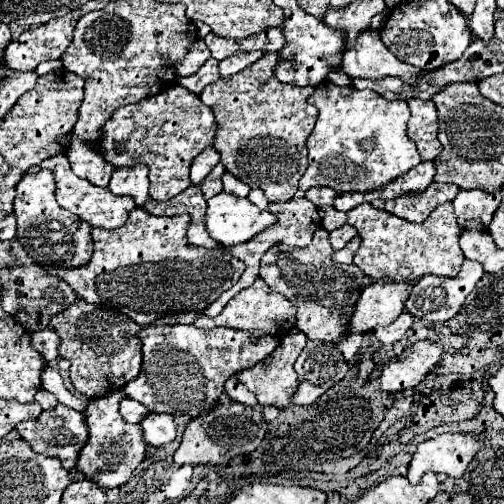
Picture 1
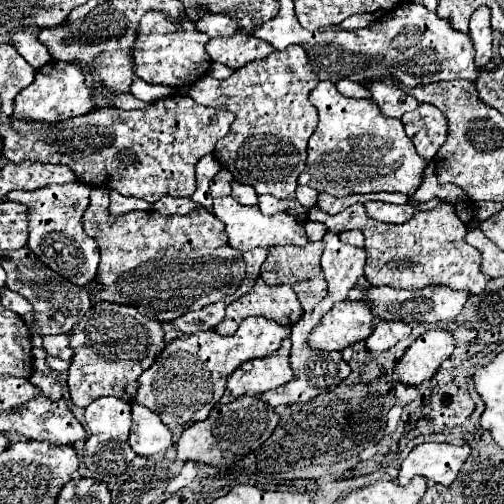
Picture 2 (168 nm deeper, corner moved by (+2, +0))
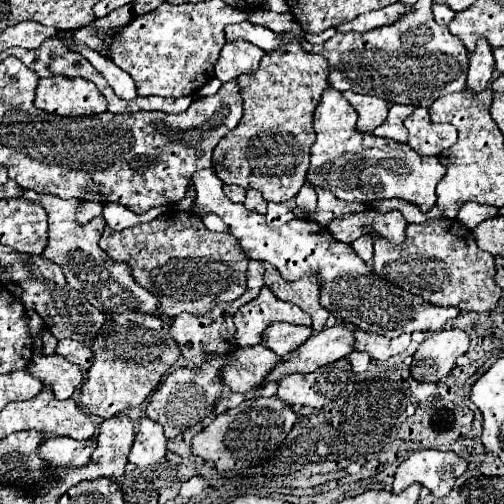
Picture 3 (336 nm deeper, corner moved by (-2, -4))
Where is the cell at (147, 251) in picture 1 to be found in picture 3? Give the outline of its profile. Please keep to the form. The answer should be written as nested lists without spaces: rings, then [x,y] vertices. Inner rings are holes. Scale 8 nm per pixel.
[[[167,211],[151,223],[115,233],[103,229],[99,247],[115,261],[127,263],[137,285],[159,297],[159,315],[173,319],[181,313],[205,315],[221,303],[241,297],[247,281],[247,255],[231,233],[209,231],[191,211]]]

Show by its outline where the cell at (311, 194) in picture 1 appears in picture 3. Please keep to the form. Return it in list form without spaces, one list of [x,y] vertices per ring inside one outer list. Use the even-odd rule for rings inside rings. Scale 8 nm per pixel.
[[[303,185],[301,187],[301,193],[295,197],[295,201],[297,201],[297,207],[301,209],[301,211],[305,211],[305,213],[311,213],[315,207],[317,207],[317,193],[315,193],[315,189],[311,189],[311,185]]]

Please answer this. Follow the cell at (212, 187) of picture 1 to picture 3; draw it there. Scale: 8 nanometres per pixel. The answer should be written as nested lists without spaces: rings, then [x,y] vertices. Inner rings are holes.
[[[223,185],[223,191],[233,203],[243,203],[245,201],[245,189],[239,187],[239,185]]]

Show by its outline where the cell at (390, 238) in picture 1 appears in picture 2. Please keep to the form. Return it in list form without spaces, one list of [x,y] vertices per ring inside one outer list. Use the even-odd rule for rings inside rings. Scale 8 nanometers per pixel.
[[[361,203],[351,205],[337,215],[329,215],[313,207],[309,211],[309,219],[325,223],[333,233],[359,229],[365,235],[365,277],[373,285],[391,285],[395,289],[445,285],[455,291],[469,291],[471,295],[479,295],[487,287],[489,277],[481,273],[481,253],[465,243],[467,225],[459,221],[453,205],[439,203],[435,209],[415,211],[415,215],[403,225],[387,225],[367,217]]]

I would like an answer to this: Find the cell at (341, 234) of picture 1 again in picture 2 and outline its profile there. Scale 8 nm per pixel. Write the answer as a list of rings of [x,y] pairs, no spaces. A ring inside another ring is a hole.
[[[347,231],[347,233],[341,233],[339,239],[347,245],[355,245],[355,247],[363,247],[365,241],[363,241],[363,235],[359,231]]]

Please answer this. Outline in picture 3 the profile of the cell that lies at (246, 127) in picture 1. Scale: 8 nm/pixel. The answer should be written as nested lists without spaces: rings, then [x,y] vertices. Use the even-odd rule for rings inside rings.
[[[259,9],[249,15],[251,23],[259,23],[277,33],[287,33],[287,43],[279,49],[265,53],[259,63],[259,69],[251,75],[239,75],[239,95],[243,99],[243,117],[235,131],[227,133],[213,151],[213,169],[219,179],[227,185],[239,185],[243,189],[257,189],[265,201],[289,201],[305,185],[305,175],[309,169],[309,149],[315,143],[313,129],[313,111],[321,99],[321,93],[327,89],[327,61],[321,55],[307,53],[301,49],[297,39],[301,37],[301,25],[291,17],[291,13],[273,13]]]

